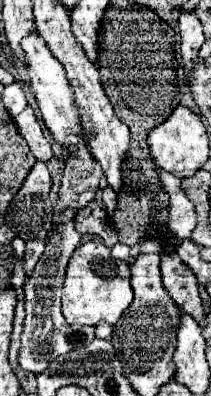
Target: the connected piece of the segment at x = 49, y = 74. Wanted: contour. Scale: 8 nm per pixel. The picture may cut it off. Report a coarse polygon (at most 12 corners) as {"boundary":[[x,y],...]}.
{"boundary":[[36,25],[22,39],[30,89],[52,137],[84,137],[64,67]]}

